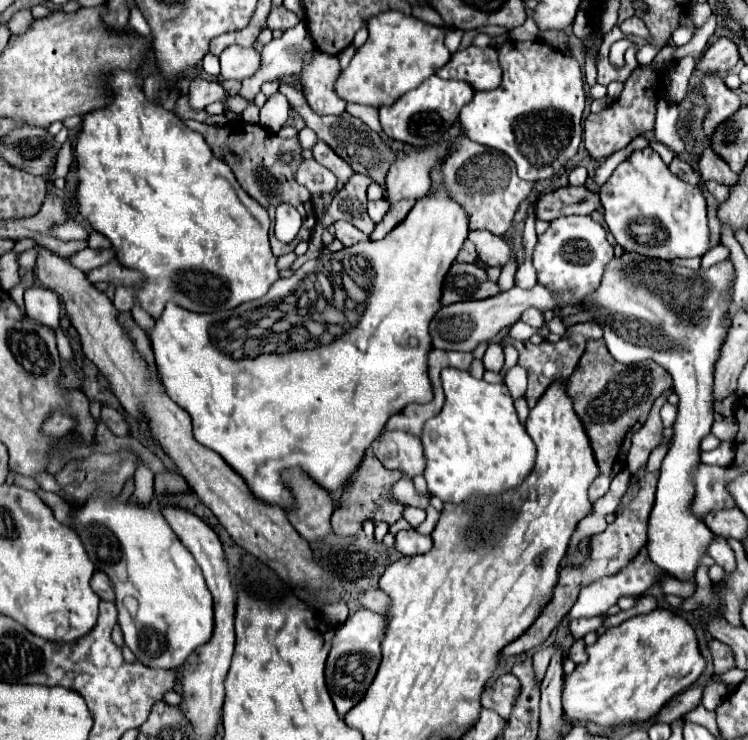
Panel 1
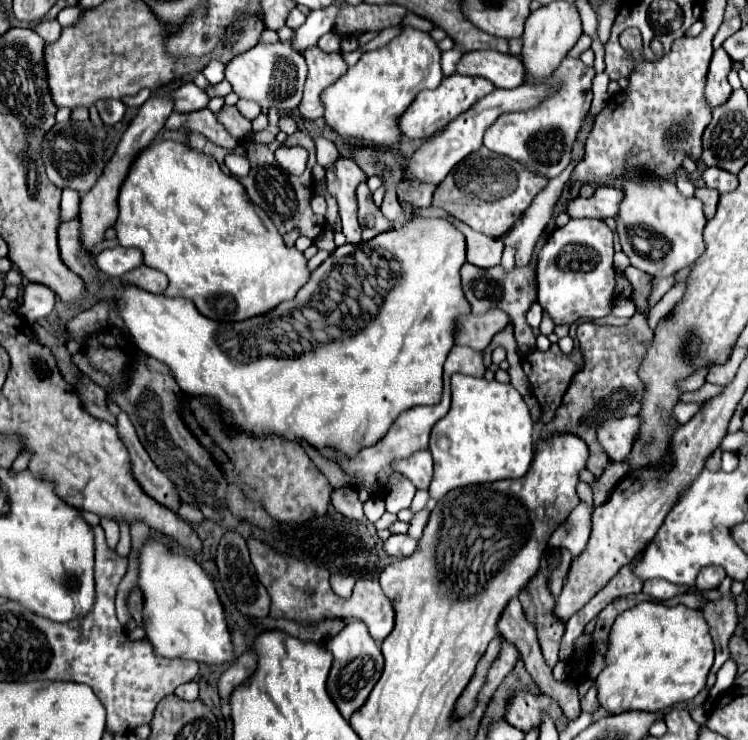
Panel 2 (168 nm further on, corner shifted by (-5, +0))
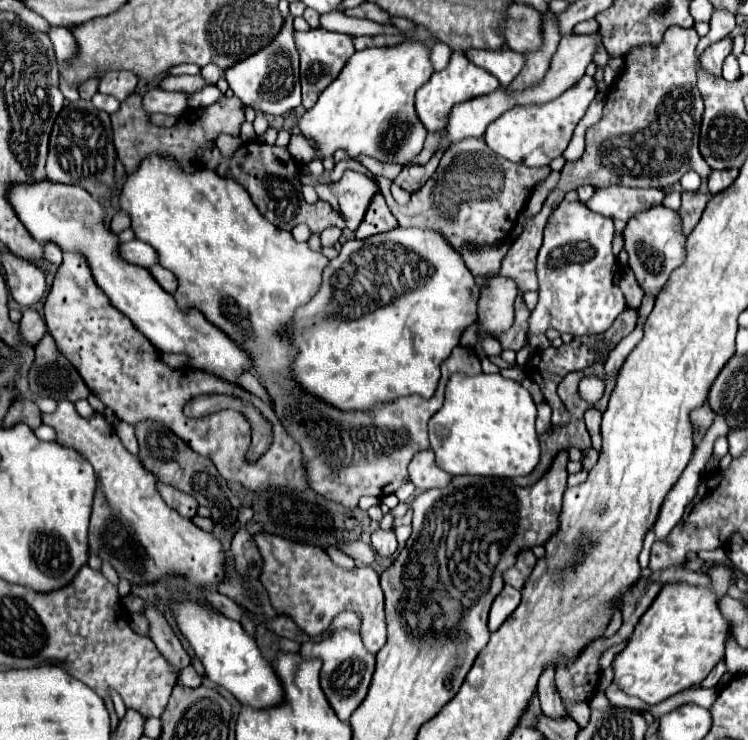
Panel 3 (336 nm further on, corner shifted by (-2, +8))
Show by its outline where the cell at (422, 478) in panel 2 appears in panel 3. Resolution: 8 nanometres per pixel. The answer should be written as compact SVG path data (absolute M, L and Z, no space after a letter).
M422 450L422 452L414 454L412 462L408 464L408 474L410 474L410 482L422 492L430 490L430 488L442 488L452 478L448 472L444 472L436 466L432 450Z

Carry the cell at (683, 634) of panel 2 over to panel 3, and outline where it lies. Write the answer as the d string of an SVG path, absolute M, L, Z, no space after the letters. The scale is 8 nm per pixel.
M712 566L708 570L712 588L688 584L666 584L654 598L654 604L636 624L626 648L614 658L614 684L628 696L636 696L648 706L660 704L672 694L700 684L724 656L724 640L730 630L718 610L716 600L726 594L732 582L732 570Z

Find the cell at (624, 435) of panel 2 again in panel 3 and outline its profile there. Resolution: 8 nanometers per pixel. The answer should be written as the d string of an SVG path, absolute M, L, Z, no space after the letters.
M588 408L586 410L586 428L590 432L592 438L592 448L600 452L602 446L602 436L600 436L600 420L602 420L602 412L596 408Z

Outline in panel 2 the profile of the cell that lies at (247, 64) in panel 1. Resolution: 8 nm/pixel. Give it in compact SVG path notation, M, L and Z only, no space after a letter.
M277 40L277 42L261 42L255 48L247 50L245 54L235 56L227 68L225 68L225 78L233 86L233 92L243 98L243 100L253 100L257 102L263 110L277 108L279 114L291 114L303 94L303 84L307 76L307 64L301 52L297 52L291 46L291 40Z

